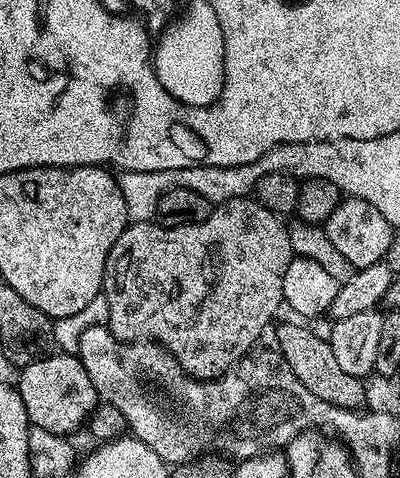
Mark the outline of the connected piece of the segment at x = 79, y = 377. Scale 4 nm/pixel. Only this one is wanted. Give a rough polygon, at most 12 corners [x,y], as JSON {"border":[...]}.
{"border":[[55,351],[22,366],[31,424],[67,437],[99,393],[78,356]]}

